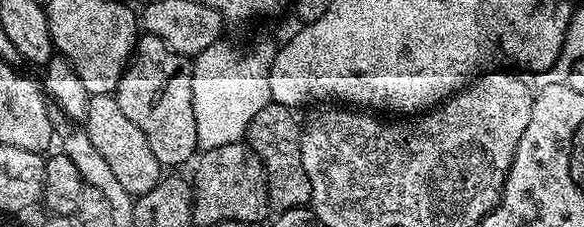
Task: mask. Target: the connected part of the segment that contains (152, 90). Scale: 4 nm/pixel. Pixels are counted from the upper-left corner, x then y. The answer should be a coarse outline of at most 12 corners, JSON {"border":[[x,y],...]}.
{"border":[[141,36],[114,94],[162,167],[198,153],[192,61]]}

